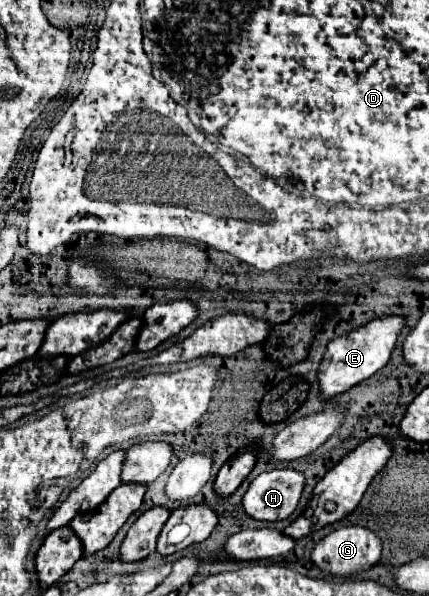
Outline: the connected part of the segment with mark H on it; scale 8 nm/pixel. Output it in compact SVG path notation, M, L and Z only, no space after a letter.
M273 469L257 475L245 497L245 511L261 521L287 519L303 493L305 475L295 469Z

